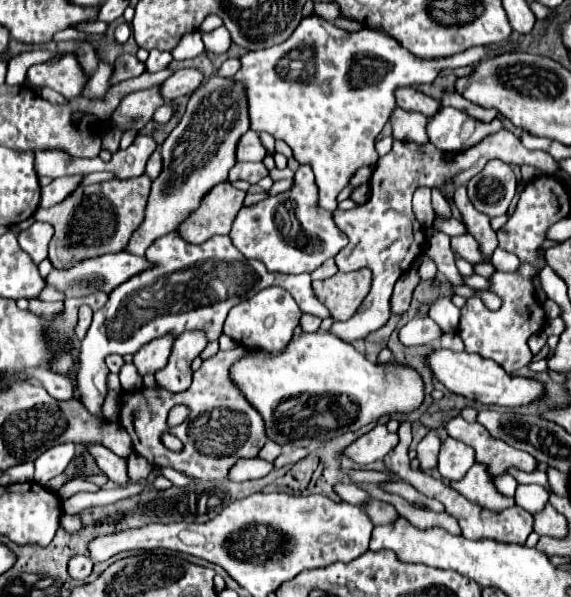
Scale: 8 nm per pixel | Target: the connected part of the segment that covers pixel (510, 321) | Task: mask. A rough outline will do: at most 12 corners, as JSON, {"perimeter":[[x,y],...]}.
{"perimeter":[[521,264],[495,272],[495,312],[477,296],[461,310],[465,352],[509,374],[531,362],[527,340],[545,312]]}

